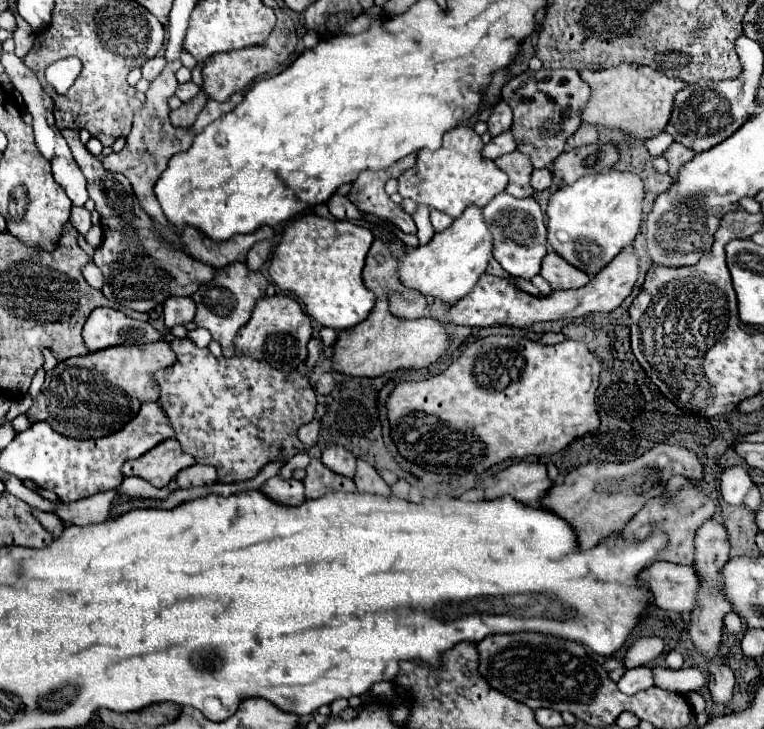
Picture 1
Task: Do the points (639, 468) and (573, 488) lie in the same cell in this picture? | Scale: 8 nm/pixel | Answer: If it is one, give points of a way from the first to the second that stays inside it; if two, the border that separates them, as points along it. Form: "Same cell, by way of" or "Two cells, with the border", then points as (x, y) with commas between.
Same cell, by way of (606, 473)

